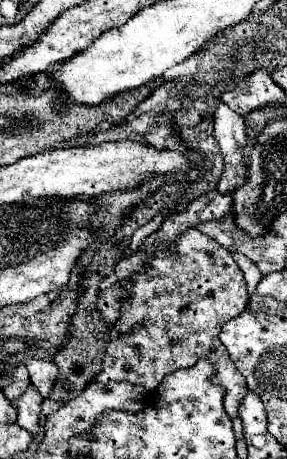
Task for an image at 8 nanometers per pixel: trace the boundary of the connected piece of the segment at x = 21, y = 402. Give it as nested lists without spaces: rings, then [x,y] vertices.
[[[28,385],[28,389],[16,401],[16,409],[18,409],[18,421],[16,423],[20,427],[28,429],[32,435],[38,433],[40,405],[42,405],[42,397],[40,397],[40,393],[36,393],[34,385]]]

